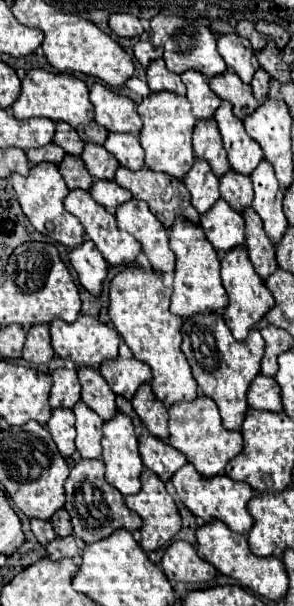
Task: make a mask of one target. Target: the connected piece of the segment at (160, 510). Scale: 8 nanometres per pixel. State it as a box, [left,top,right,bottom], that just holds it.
[125,469,181,553]

